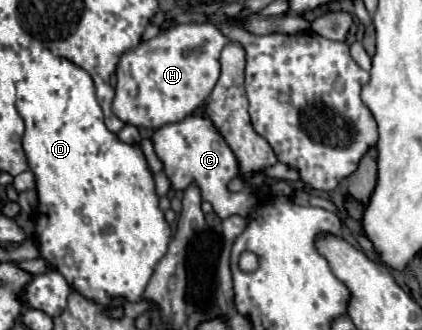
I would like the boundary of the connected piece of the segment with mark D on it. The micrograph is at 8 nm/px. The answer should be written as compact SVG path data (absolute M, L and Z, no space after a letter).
M40 49L34 53L32 57L32 65L30 65L30 73L28 73L28 83L26 85L16 85L16 109L22 115L24 123L26 123L26 133L24 133L24 151L30 163L32 173L36 175L36 183L38 183L38 205L36 205L36 235L38 235L38 245L40 245L40 253L42 257L50 263L50 267L54 267L56 271L60 271L68 285L74 291L80 291L84 297L108 307L110 299L114 297L124 297L128 301L140 301L142 293L150 281L150 275L156 267L156 263L164 257L168 243L170 243L170 225L164 219L164 213L158 207L158 197L156 197L156 189L154 189L154 177L152 171L148 169L148 163L144 159L144 153L138 145L126 145L122 143L112 131L106 129L104 125L104 115L102 109L96 101L96 89L92 83L92 77L78 65L62 59L62 57L54 57L48 49Z

